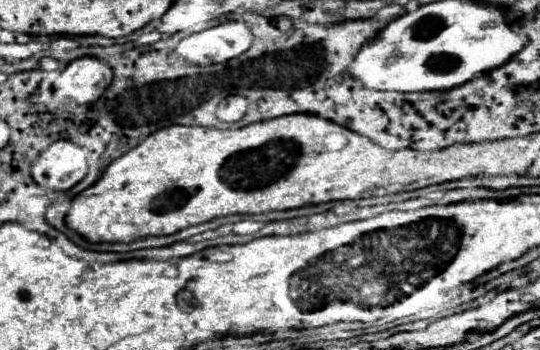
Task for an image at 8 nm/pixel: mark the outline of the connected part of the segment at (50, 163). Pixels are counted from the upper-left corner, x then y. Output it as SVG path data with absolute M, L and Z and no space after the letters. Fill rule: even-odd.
M68 138L54 140L34 162L32 176L40 186L70 190L88 174L86 150Z

